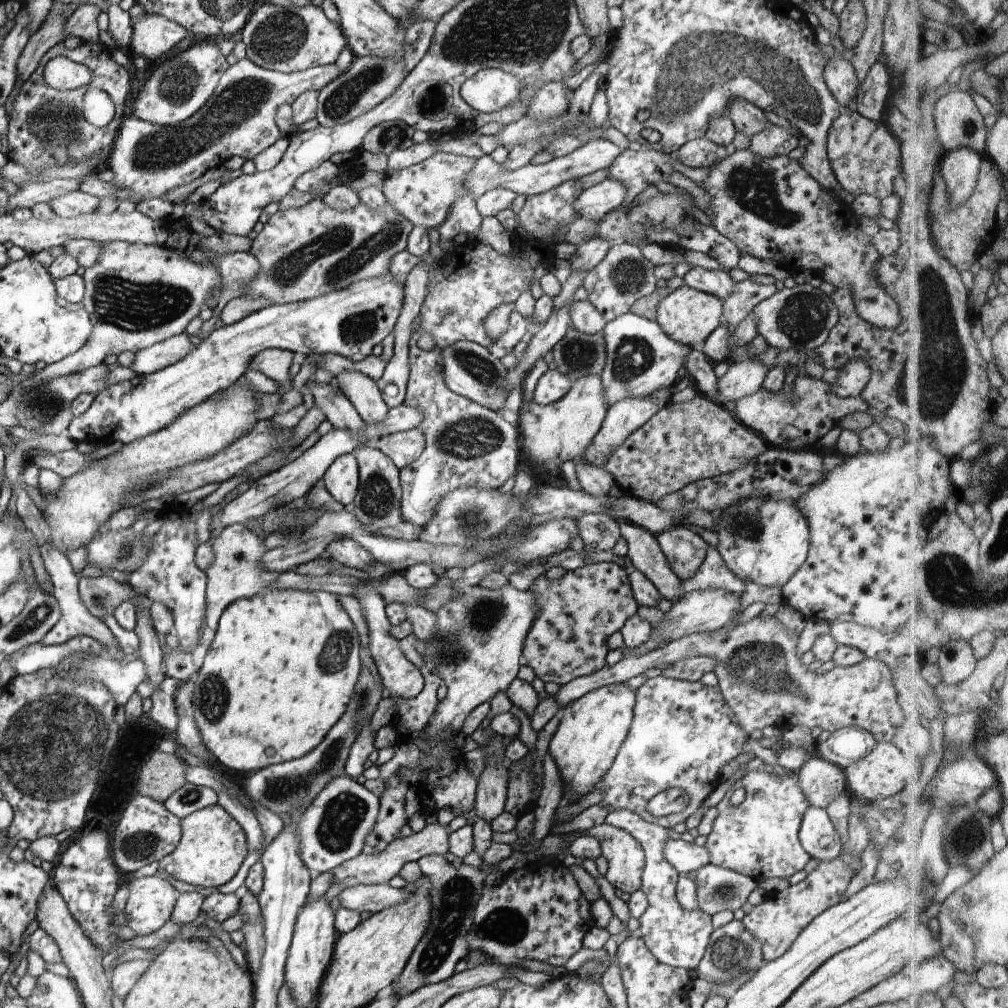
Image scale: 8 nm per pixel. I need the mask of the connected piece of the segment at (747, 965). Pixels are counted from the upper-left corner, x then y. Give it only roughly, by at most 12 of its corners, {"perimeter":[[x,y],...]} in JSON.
{"perimeter":[[742,921],[714,929],[698,978],[730,983],[766,964]]}

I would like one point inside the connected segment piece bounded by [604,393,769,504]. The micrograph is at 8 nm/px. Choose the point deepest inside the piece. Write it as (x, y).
(684, 442)

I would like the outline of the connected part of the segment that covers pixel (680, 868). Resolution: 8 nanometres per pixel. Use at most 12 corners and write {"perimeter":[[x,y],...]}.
{"perimeter":[[670,839],[664,858],[682,875],[710,863],[705,845]]}

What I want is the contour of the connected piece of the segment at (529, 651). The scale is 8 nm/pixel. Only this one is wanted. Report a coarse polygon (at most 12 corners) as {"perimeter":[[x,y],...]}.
{"perimeter":[[609,561],[529,586],[522,661],[565,685],[606,665],[639,609]]}

